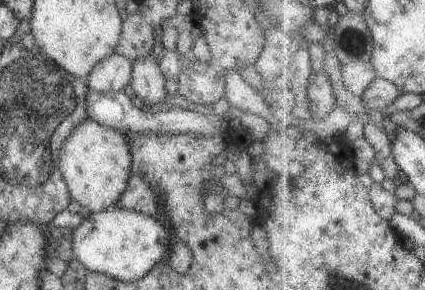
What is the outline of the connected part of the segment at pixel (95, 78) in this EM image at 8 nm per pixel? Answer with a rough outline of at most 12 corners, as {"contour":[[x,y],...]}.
{"contour":[[113,52],[95,63],[88,89],[107,93],[130,83],[130,59]]}

